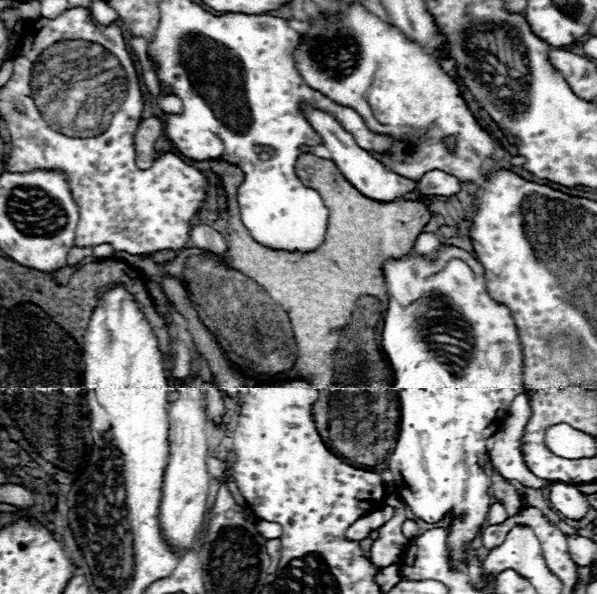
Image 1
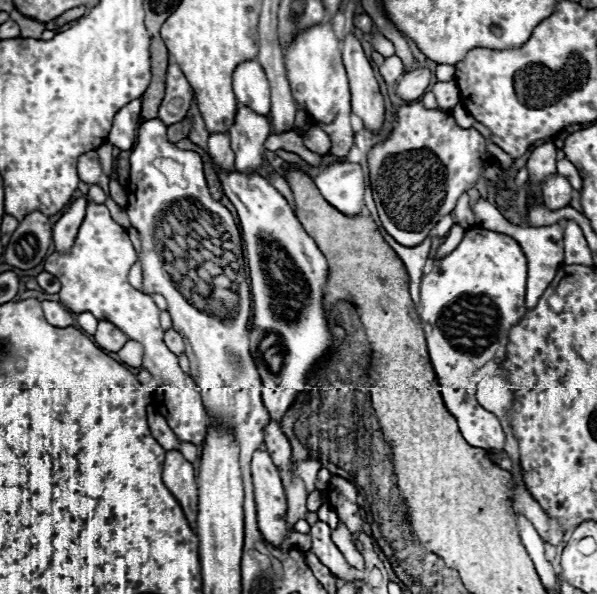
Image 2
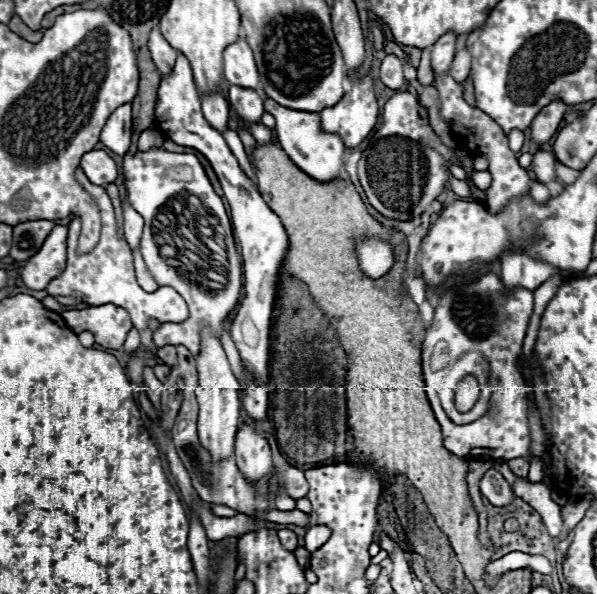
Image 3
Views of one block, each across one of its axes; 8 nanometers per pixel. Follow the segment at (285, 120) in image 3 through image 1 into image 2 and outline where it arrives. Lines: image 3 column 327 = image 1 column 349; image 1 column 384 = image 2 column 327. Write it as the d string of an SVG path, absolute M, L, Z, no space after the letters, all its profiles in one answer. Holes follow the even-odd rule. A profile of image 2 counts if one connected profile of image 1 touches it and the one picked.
M332 162L316 178L322 196L342 214L358 216L364 210L364 174L358 164Z

